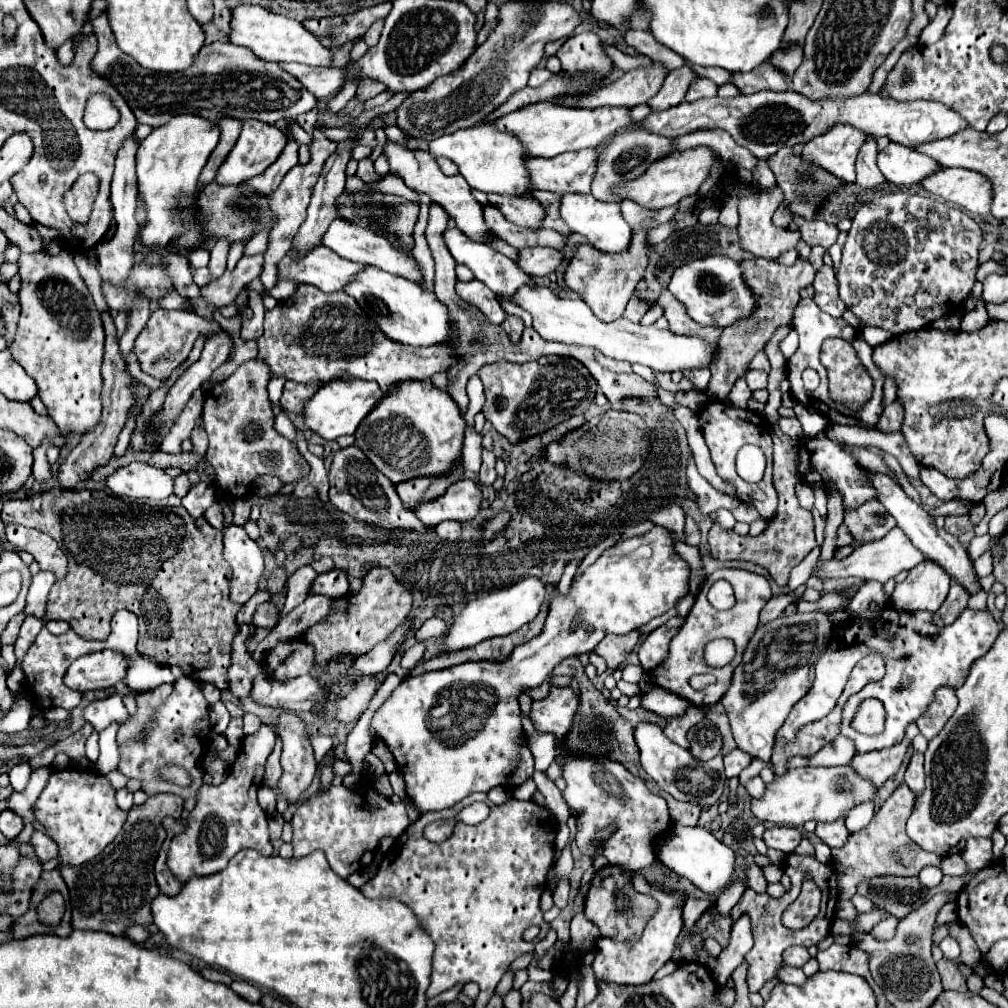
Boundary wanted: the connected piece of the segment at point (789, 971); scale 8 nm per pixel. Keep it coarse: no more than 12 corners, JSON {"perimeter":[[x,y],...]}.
{"perimeter":[[780,968],[784,984],[802,984],[808,980],[800,968]]}

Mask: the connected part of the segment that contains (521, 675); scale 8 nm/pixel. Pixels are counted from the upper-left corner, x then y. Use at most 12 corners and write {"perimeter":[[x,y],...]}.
{"perimeter":[[662,526],[608,548],[504,662],[374,714],[420,814],[520,786],[520,694],[688,594]]}

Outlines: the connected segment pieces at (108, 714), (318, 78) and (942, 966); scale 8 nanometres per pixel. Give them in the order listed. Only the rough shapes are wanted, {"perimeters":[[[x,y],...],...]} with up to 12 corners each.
{"perimeters":[[[122,696],[90,702],[84,718],[100,734],[112,722],[126,722]],[[282,64],[306,90],[332,98],[348,82],[348,64]],[[940,960],[944,990],[968,992],[966,980],[952,960]]]}

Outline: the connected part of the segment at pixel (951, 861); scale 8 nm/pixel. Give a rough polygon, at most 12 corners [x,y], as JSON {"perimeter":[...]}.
{"perimeter":[[960,854],[946,856],[940,870],[952,876],[966,874]]}

